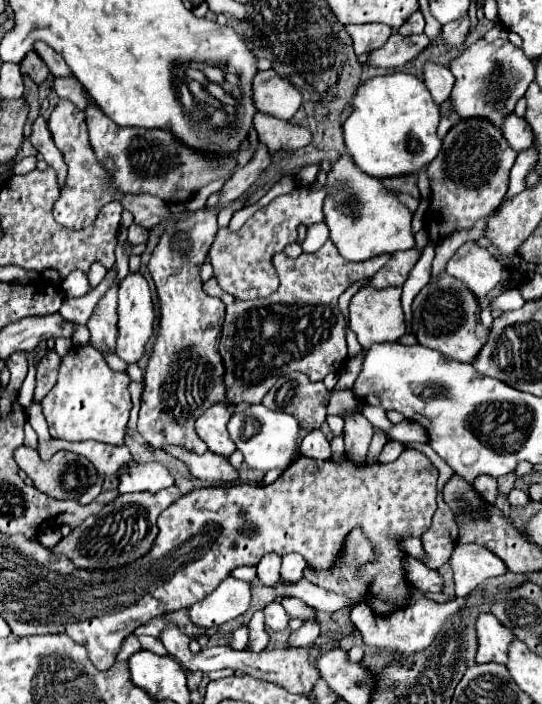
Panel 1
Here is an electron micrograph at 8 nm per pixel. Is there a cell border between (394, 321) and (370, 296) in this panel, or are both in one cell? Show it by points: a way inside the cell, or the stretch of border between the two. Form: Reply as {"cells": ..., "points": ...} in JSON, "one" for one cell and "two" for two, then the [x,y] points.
{"cells":"one","points":[[381,320]]}

